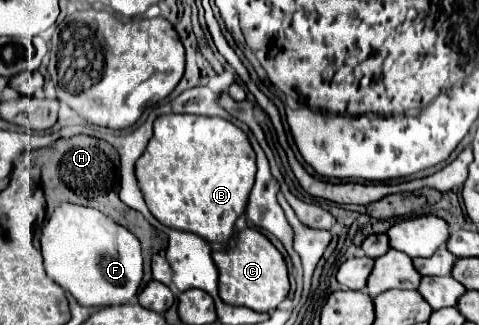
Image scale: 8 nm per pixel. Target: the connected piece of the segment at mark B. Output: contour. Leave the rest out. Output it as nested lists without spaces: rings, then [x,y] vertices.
[[[165,114],[153,124],[153,138],[135,164],[135,178],[145,196],[149,212],[163,224],[175,230],[185,230],[201,236],[207,242],[227,242],[233,234],[233,224],[247,206],[247,196],[255,180],[255,152],[247,134],[223,118]]]

